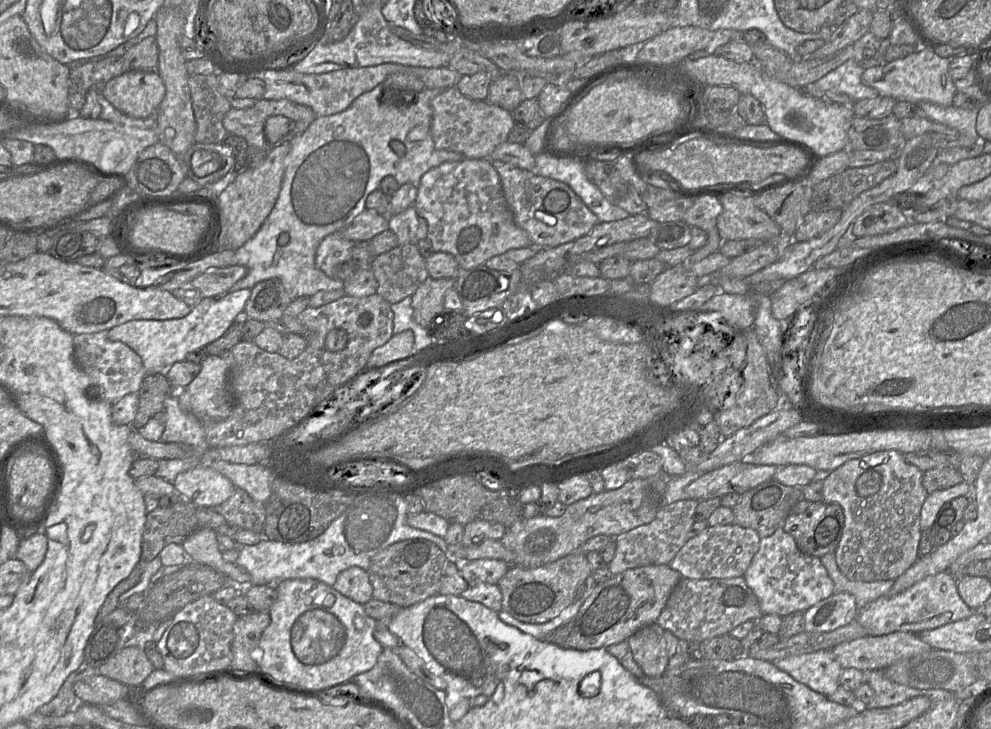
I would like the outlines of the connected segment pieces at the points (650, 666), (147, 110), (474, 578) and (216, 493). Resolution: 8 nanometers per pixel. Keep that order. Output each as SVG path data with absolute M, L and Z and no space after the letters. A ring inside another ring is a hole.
M657 622L644 626L628 639L630 652L645 676L660 677L669 661L664 629Z
M128 70L106 82L102 94L123 114L147 118L156 115L165 85L157 71Z
M482 558L460 563L460 571L469 586L480 583L498 584L510 565L503 560Z
M205 464L178 474L173 485L195 506L209 508L224 503L236 489L226 476Z

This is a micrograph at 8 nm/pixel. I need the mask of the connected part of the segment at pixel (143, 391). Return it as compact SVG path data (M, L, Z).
M165 372L147 374L138 391L138 412L132 428L138 430L157 413L163 411L164 401L173 394Z

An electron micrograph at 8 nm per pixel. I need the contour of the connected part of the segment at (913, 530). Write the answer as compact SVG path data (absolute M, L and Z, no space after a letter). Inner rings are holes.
M897 450L877 451L857 459L846 461L843 465L833 470L823 480L823 502L837 503L844 511L844 528L841 539L835 550L837 565L844 576L853 581L878 581L895 580L910 568L918 559L918 549L921 537L920 512L928 493L922 484L923 472L918 467L908 463L901 452Z

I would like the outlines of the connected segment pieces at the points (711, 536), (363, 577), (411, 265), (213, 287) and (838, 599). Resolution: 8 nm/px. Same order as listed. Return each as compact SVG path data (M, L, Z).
M734 523L708 526L700 534L689 538L668 565L683 578L693 580L741 577L757 553L760 540L756 530Z
M357 566L342 571L332 587L345 597L361 605L373 598L373 586L369 574L366 570Z
M416 243L398 245L375 256L369 267L377 280L376 293L390 304L412 296L429 277L425 259Z
M242 265L211 268L194 278L189 286L198 290L203 298L221 296L247 273L248 269Z
M834 593L804 612L804 631L830 632L856 620L858 607L849 593Z

